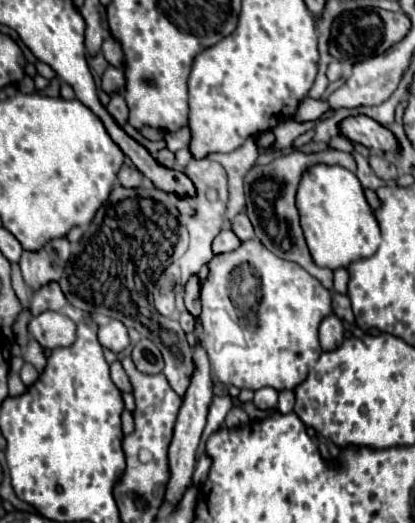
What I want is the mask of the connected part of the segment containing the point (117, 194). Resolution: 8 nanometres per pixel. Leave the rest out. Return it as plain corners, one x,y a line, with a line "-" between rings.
114,186
110,198
86,226
80,248
60,278
60,288
74,308
88,314
104,314
136,328
144,338
152,340
164,356
164,376
172,390
184,396
188,378
192,376
192,350
178,320
162,316
152,302
152,290
160,274
170,262
178,242
178,210
172,198
154,188
138,190

